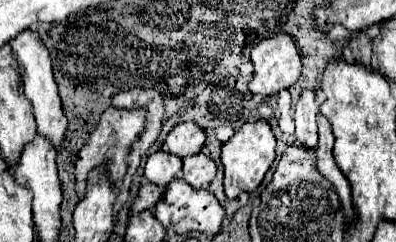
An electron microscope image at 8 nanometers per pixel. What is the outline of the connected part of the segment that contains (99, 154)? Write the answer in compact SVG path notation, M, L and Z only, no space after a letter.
M109 106L103 114L101 114L101 122L99 126L91 132L87 144L79 150L77 160L75 160L75 190L79 200L85 196L85 186L87 186L87 176L93 168L97 166L105 166L105 170L109 172L109 178L113 184L121 182L125 176L125 158L129 154L131 144L143 134L143 126L145 126L145 116L147 112L143 108L137 110L119 110Z

